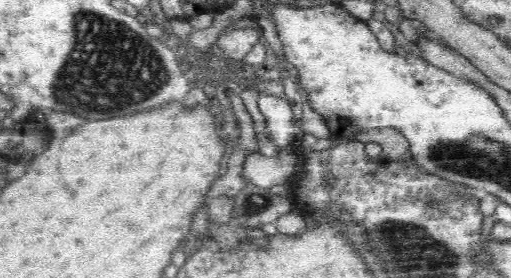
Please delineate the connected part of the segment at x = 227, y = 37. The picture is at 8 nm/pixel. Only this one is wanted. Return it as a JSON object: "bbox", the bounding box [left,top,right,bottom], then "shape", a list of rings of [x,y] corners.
{"bbox":[216,27,262,61],"shape":[[[259,27],[239,28],[221,33],[216,45],[228,58],[241,61],[253,48],[261,34],[262,31]]]}

